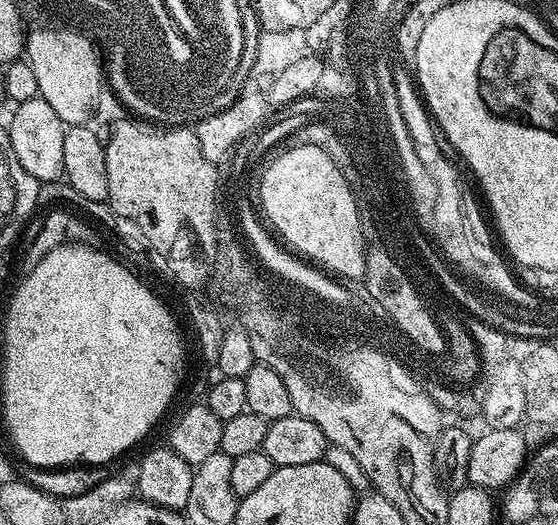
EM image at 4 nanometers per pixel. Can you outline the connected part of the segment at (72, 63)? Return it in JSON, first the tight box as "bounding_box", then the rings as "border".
{"bounding_box":[23,30,103,125],"border":[[[30,30],[23,51],[31,69],[35,69],[37,94],[55,109],[66,125],[81,125],[93,111],[103,87],[102,57],[87,37],[73,32],[35,32]]]}

